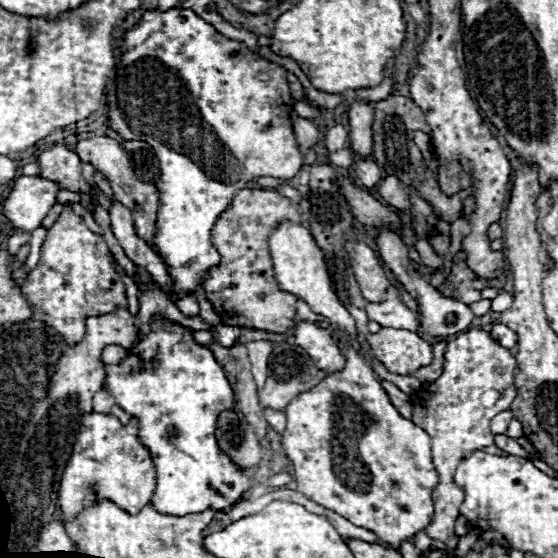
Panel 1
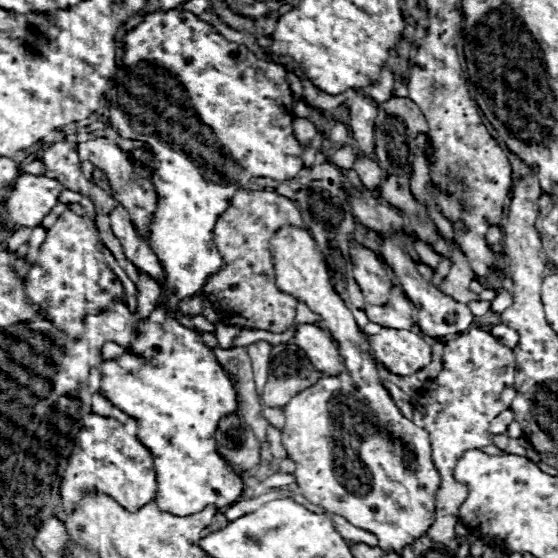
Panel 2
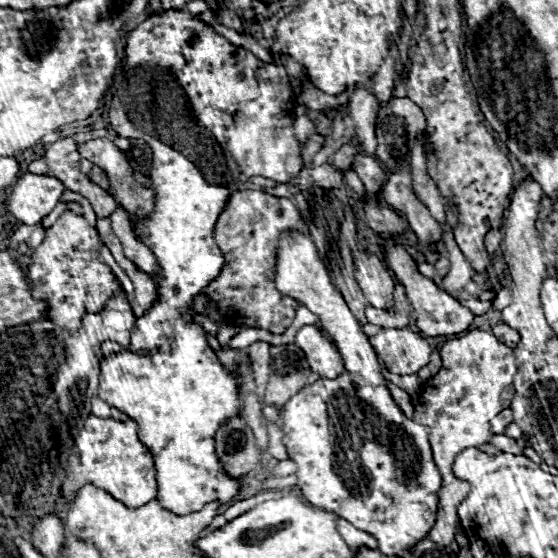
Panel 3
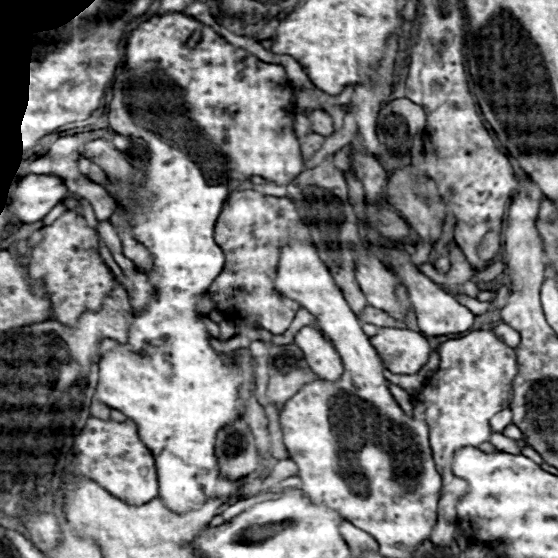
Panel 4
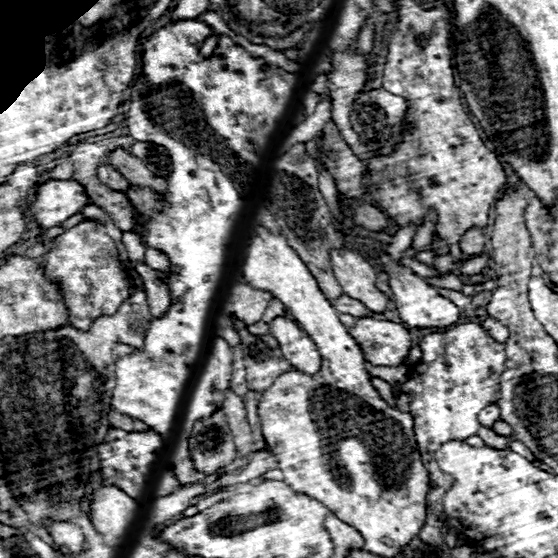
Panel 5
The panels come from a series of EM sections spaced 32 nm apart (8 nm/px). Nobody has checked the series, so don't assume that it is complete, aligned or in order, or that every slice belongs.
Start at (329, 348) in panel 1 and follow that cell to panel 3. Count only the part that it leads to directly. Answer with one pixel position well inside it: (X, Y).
(326, 361)

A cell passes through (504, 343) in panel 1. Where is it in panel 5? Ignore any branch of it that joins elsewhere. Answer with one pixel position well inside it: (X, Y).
(492, 326)

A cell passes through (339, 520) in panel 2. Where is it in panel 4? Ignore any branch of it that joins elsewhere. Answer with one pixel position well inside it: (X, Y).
(358, 542)

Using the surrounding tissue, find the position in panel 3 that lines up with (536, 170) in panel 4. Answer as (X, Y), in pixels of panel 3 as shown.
(536, 170)

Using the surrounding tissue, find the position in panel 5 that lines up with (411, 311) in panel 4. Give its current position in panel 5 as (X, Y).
(391, 303)

